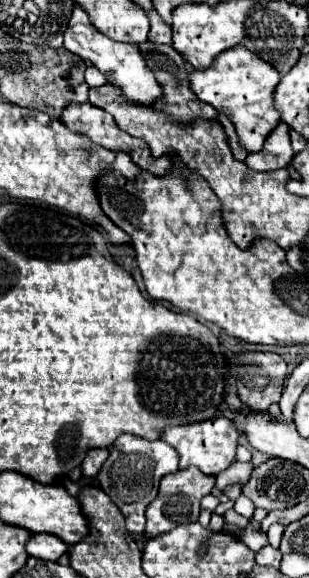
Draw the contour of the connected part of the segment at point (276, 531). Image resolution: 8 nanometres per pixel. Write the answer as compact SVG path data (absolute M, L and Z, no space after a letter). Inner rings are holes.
M273 523L271 527L269 527L269 531L267 531L267 535L269 535L269 545L271 547L279 547L279 543L281 543L281 535L283 535L283 531L285 531L285 527L283 525L279 525L279 523Z

